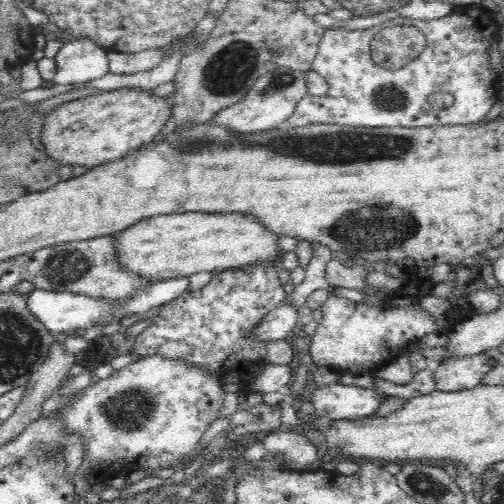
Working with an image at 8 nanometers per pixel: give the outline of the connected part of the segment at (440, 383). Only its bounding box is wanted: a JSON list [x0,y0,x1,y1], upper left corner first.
[433,353,497,392]

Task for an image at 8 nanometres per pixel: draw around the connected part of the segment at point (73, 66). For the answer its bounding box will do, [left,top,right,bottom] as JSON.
[54,29,109,84]

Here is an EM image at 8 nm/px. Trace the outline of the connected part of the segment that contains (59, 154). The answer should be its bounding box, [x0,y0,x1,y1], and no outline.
[42,87,172,169]

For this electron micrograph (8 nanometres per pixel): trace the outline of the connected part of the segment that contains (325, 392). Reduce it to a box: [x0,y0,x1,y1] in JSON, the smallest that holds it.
[307,383,387,420]

